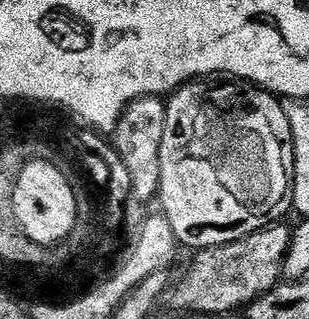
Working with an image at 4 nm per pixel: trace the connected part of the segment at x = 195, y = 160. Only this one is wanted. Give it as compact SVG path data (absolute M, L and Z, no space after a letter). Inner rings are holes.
M206 79L193 80L189 84L182 84L177 91L172 92L166 101L167 113L165 126L161 134L161 154L159 155L159 195L157 204L160 204L161 214L169 222L176 241L187 248L206 250L220 248L226 244L237 242L246 236L252 236L284 219L283 215L292 211L291 179L293 178L293 134L289 130L289 118L285 114L283 104L270 92L262 88L248 86L243 82L208 82Z

